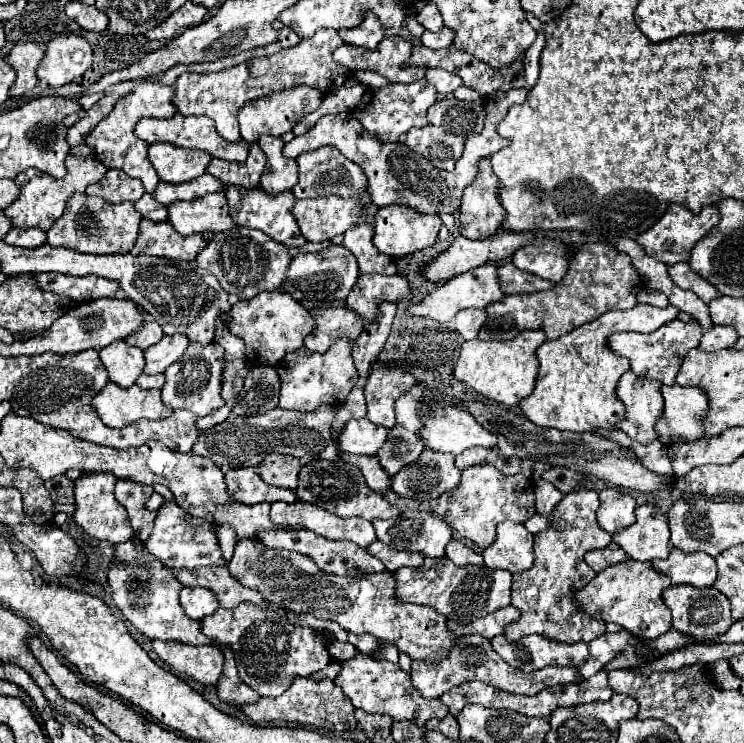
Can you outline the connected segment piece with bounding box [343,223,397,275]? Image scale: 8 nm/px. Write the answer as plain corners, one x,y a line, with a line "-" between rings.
361,223
361,225
355,225
353,229
345,231
343,245
357,257
361,273
395,275
397,273
395,259
379,253
371,239
373,239
373,227
367,223

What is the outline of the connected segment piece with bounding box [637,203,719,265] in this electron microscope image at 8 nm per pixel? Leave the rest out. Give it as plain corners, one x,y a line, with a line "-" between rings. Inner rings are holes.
671,203
669,209
667,209
667,213
661,217
661,221
655,223
649,231
641,233
641,235
637,237
637,243
643,247
643,251
645,251
649,257
653,257
653,259
657,259
657,261
661,261
661,263
665,263
665,265
687,263
687,261
689,261
689,253
691,253
691,249
695,247
695,243
697,243
701,237
705,237
717,223
719,223
719,211
717,211
715,205
703,207
699,215
693,215
693,213
689,213
685,207
681,207
681,205
677,205
677,203

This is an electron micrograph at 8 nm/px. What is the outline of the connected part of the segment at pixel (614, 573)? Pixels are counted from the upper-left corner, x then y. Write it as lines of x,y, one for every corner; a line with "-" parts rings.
627,559
619,565
599,571
575,597
585,613
595,617
603,615
605,623
617,623
635,637
655,639
671,629
671,613
661,597
669,585
669,577
657,573
651,561

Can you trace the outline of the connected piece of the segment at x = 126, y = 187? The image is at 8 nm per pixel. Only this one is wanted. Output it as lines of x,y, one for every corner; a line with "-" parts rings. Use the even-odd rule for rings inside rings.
109,169
105,177
85,191
91,197
101,197
107,203
123,203
123,201
139,201
145,193
143,183
139,179
129,177
127,173
121,173
119,169

